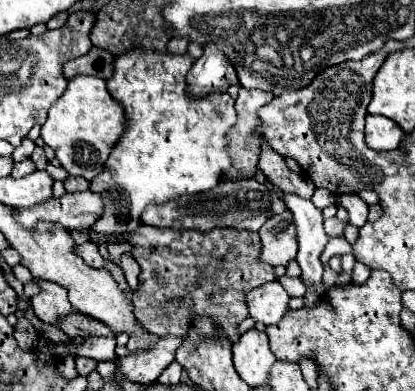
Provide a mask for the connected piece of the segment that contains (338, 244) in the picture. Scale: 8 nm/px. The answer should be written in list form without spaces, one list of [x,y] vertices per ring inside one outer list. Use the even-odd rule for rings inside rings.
[[[332,237],[332,239],[328,241],[328,245],[326,245],[326,249],[322,251],[320,259],[322,259],[324,265],[328,265],[328,261],[330,261],[332,255],[336,255],[336,253],[344,253],[344,251],[350,251],[350,253],[352,253],[350,243],[348,243],[344,237]]]

